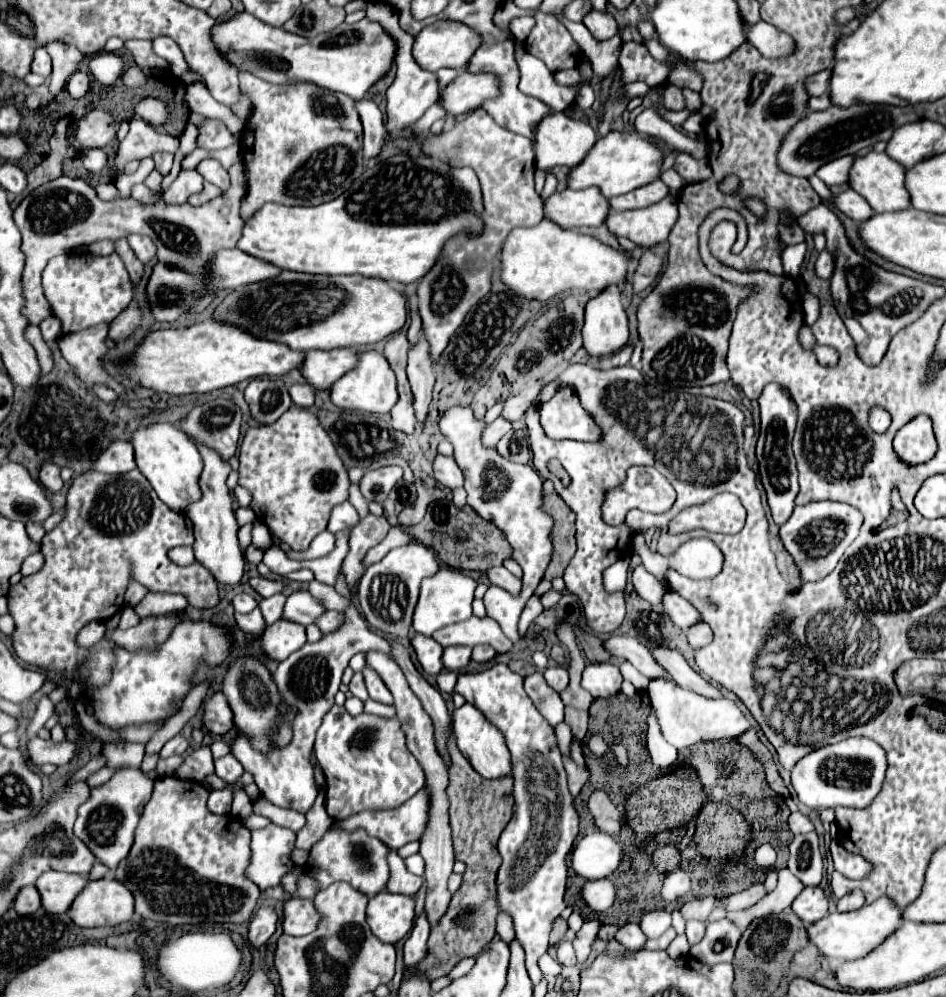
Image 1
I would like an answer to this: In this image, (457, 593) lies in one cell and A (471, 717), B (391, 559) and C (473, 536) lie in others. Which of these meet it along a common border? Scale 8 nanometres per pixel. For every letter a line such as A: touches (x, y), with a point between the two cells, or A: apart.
A: apart
B: touches (419, 595)
C: touches (452, 567)

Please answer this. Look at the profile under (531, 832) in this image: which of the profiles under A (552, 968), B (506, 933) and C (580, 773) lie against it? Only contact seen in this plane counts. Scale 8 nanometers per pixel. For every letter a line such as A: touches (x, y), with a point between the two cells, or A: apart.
A: touches (539, 965)
B: touches (513, 929)
C: touches (566, 779)

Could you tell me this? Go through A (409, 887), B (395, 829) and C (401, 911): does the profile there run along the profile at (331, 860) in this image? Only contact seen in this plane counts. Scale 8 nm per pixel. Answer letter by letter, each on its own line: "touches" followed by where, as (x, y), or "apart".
A: touches (388, 869)
B: touches (366, 833)
C: touches (377, 893)

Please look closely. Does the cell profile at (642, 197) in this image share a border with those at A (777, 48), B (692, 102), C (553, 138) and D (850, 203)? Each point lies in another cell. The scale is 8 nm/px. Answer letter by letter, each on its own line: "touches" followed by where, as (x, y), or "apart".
A: apart
B: apart
C: apart
D: apart

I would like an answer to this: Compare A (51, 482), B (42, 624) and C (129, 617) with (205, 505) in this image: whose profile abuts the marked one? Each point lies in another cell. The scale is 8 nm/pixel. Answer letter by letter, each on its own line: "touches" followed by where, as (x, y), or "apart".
A: apart
B: touches (209, 572)
C: apart

